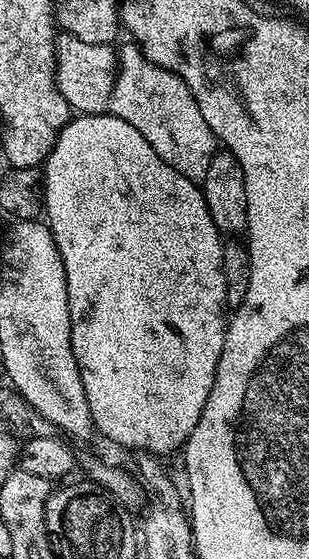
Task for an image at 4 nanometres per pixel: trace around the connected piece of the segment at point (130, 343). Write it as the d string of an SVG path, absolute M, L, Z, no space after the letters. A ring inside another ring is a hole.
M78 114L67 119L66 123L57 129L56 139L44 161L42 187L44 220L64 262L72 354L76 358L76 366L84 384L86 410L90 413L95 429L99 433L102 431L112 443L119 444L122 448L130 448L129 450L134 452L163 454L162 452L174 452L177 448L179 451L192 434L198 419L202 417L202 411L208 402L208 394L212 394L220 354L224 350L228 323L226 287L222 269L224 236L218 231L216 222L212 222L212 214L208 214L208 206L202 196L201 187L172 166L168 166L168 162L164 162L160 154L156 154L156 150L148 146L144 134L140 134L136 126L128 126L124 118L113 114L100 116Z

